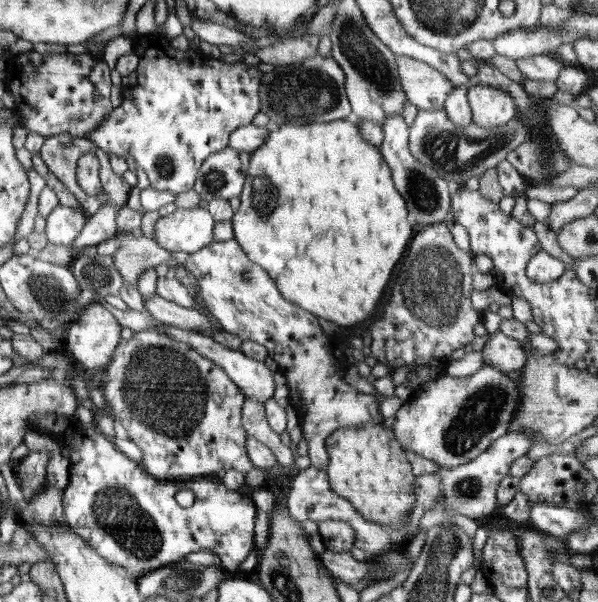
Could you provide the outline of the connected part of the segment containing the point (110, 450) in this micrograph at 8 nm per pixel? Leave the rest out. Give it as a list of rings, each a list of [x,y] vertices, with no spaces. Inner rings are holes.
[[[44,413],[44,414],[33,414],[29,422],[29,430],[36,431],[39,434],[46,434],[50,438],[54,438],[56,442],[64,442],[64,444],[70,449],[70,459],[71,468],[70,468],[70,484],[64,490],[62,490],[62,504],[63,504],[63,514],[65,522],[70,525],[70,528],[76,533],[79,534],[87,543],[90,543],[90,546],[94,547],[95,551],[98,551],[98,554],[101,554],[107,561],[111,564],[118,565],[121,569],[125,570],[131,577],[139,578],[144,575],[147,571],[152,569],[157,569],[160,567],[168,566],[173,562],[186,561],[185,556],[190,554],[190,552],[198,552],[199,550],[211,550],[220,557],[222,566],[227,568],[228,572],[231,574],[236,570],[240,570],[240,563],[248,556],[248,553],[255,549],[255,518],[257,506],[253,503],[250,495],[244,494],[240,491],[229,490],[226,488],[224,483],[221,482],[218,478],[197,478],[197,480],[191,482],[186,480],[184,483],[178,482],[174,484],[173,480],[165,481],[160,479],[155,479],[151,474],[145,472],[145,469],[138,463],[134,461],[124,453],[118,451],[114,446],[114,443],[110,441],[106,436],[104,436],[96,427],[95,422],[86,426],[83,425],[75,416],[65,416],[58,415],[56,413]],[[182,489],[192,490],[194,493],[195,499],[192,506],[183,508],[178,505],[176,499],[174,499],[175,494]]]

